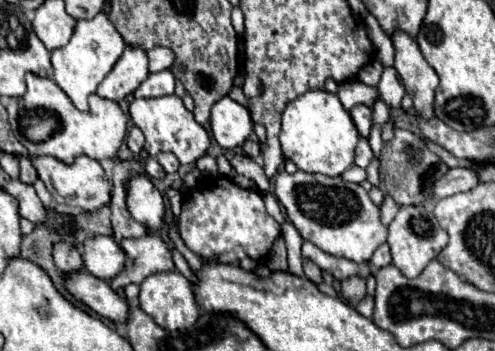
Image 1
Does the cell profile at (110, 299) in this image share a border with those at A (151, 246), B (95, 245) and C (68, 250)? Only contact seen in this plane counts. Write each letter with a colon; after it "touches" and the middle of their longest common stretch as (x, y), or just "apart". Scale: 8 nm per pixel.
A: touches (112, 287)
B: touches (95, 275)
C: touches (73, 272)

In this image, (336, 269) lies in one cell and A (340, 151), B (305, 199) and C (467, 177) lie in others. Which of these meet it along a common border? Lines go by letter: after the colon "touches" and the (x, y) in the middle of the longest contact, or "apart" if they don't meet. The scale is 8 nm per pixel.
A: apart
B: touches (334, 255)
C: apart

